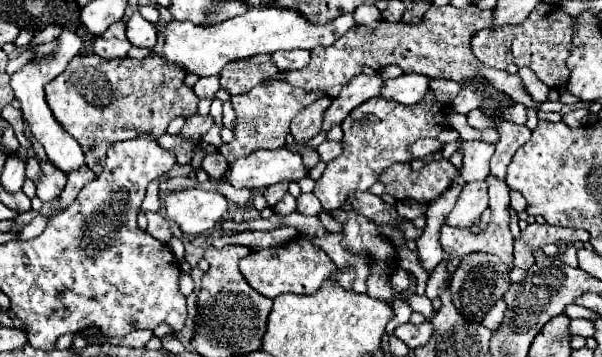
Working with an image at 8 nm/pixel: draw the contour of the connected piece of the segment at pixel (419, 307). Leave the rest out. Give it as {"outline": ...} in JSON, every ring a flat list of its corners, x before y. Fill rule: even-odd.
{"outline":[[412,294,412,296,408,298,408,304,410,304,410,308,412,308,414,312,424,314,424,318,426,318,426,320,430,320,430,318,434,316,434,308,432,308,432,304,430,304,430,300,428,300,426,296]]}

